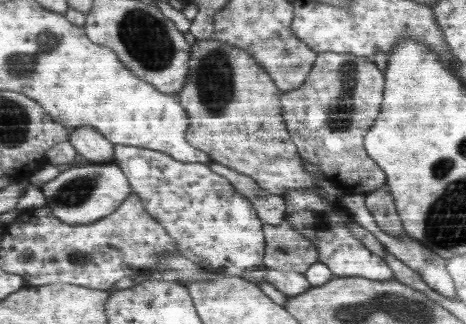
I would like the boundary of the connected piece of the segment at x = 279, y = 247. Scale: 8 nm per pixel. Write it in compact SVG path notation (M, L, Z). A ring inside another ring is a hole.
M286 220L280 225L263 224L263 235L266 237L266 257L263 258L266 268L304 274L319 261L316 244Z

